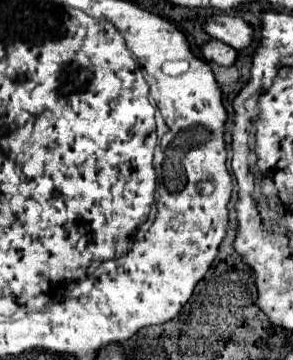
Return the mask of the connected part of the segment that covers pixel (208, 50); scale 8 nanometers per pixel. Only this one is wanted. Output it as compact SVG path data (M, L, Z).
M207 41L203 47L201 47L201 53L205 57L205 61L209 63L217 63L217 65L223 65L223 67L229 67L235 63L237 59L237 51L229 45L225 45L223 41Z

